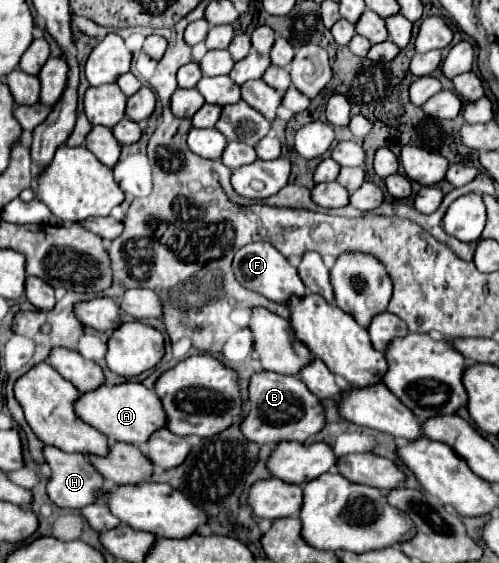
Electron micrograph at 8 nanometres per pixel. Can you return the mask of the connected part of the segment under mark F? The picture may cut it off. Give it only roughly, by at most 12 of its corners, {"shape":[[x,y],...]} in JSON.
{"shape":[[250,243],[232,269],[274,303],[304,297],[298,271],[270,243]]}

